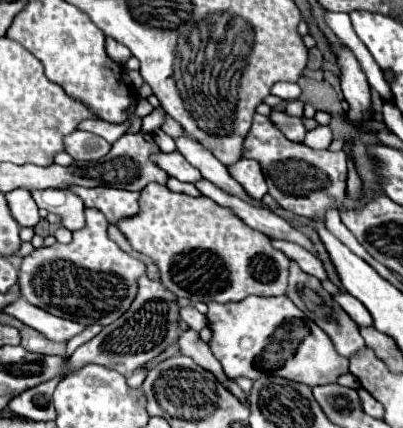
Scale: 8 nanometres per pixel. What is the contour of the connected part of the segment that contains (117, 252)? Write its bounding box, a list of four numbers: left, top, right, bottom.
[20,207,146,325]

